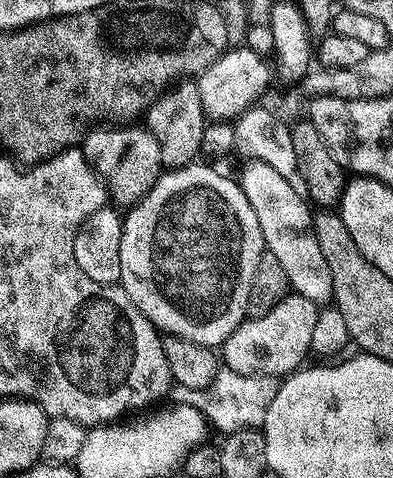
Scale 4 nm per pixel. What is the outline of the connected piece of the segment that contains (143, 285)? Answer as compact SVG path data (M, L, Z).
M196 161L188 167L164 170L146 197L126 212L121 233L119 283L133 305L137 305L137 309L141 309L141 313L160 332L219 349L247 315L249 285L253 281L253 275L249 273L223 273L223 237L229 239L227 245L231 245L233 239L233 251L229 253L233 255L233 261L237 261L239 253L241 271L257 273L257 261L261 261L265 244L261 225L242 186L211 167L214 166Z

